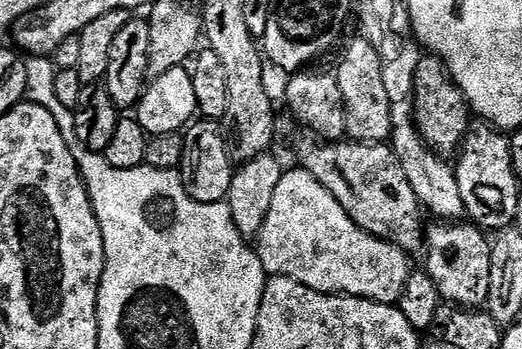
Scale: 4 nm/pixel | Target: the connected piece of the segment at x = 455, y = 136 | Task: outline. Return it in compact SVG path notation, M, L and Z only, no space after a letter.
M428 52L421 57L418 72L414 72L414 94L416 96L416 123L422 140L426 140L426 144L435 154L441 156L455 155L464 142L464 137L468 135L470 103L464 97L464 93L461 92L459 86L452 81L452 73L448 70L448 65L437 54Z

